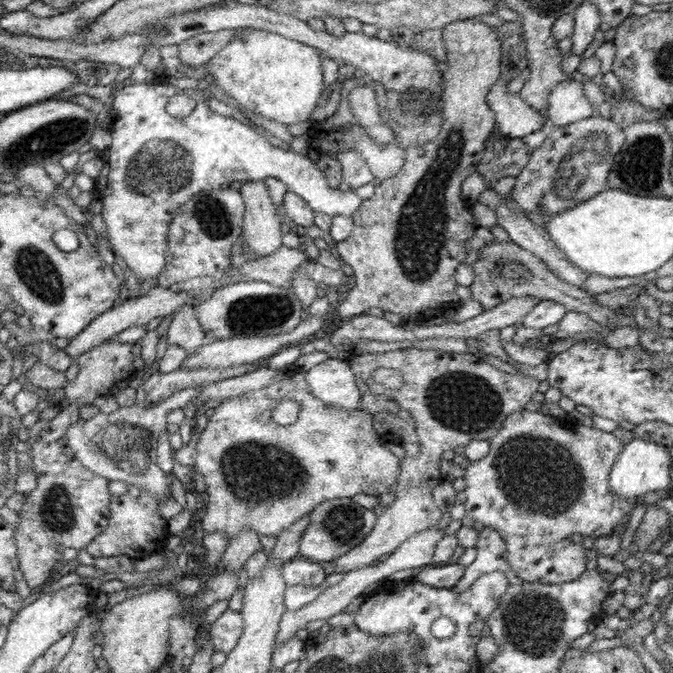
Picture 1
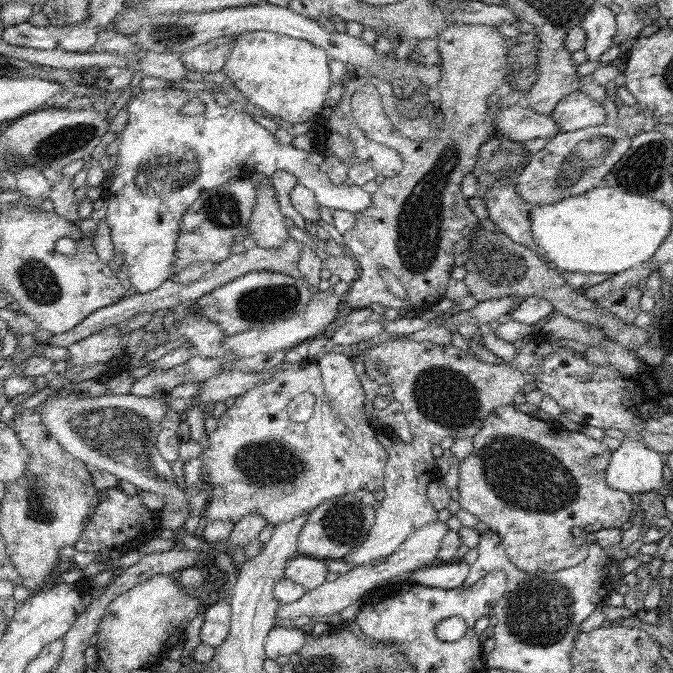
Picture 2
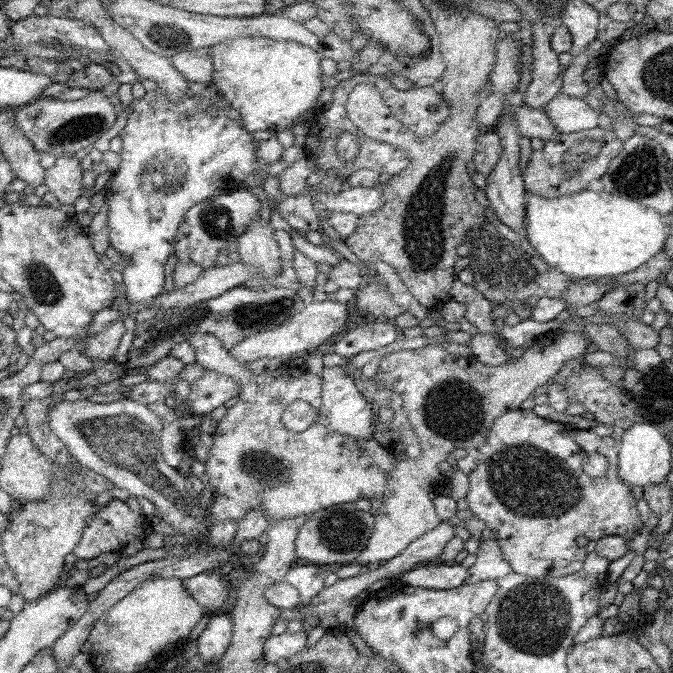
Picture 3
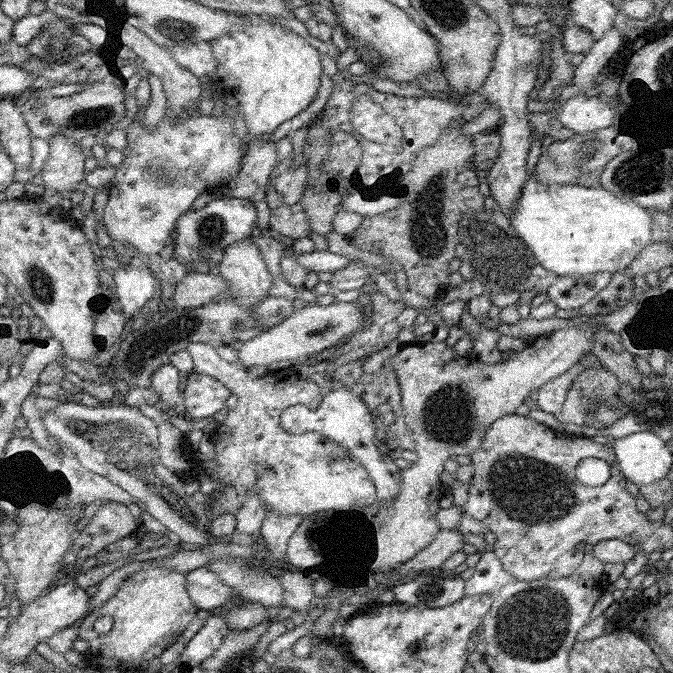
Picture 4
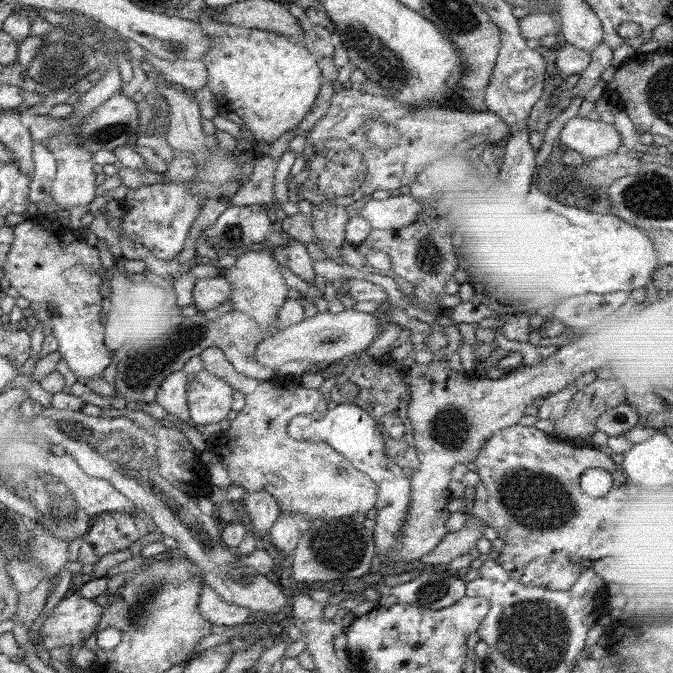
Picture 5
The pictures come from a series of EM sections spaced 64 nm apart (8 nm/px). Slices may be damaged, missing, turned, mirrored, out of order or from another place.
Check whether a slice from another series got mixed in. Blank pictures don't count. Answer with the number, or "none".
none

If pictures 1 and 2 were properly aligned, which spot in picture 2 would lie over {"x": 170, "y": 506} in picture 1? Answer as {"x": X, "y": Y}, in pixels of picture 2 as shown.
{"x": 169, "y": 498}

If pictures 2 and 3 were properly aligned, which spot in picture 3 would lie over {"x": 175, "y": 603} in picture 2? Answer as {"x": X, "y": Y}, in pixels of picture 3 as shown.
{"x": 173, "y": 611}

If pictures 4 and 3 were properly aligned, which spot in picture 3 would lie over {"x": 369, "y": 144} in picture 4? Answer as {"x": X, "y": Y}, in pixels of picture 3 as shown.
{"x": 368, "y": 140}

